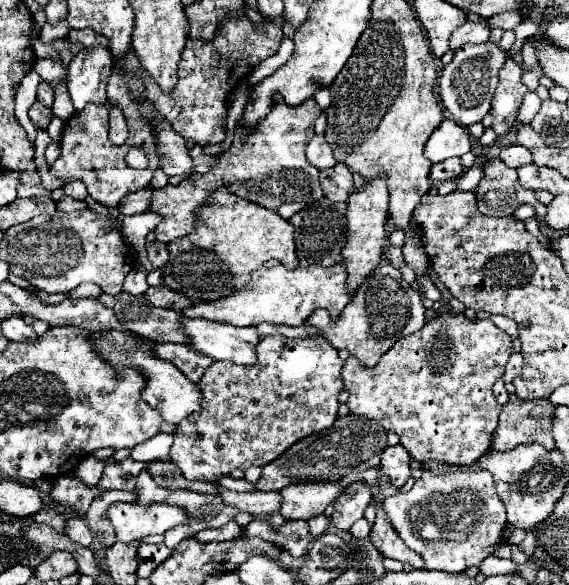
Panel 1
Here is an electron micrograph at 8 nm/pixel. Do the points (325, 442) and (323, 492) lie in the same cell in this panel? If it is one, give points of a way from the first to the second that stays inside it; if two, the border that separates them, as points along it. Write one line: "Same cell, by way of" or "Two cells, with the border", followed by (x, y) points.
Two cells, with the border (281, 491), (282, 489), (284, 489), (284, 487), (296, 483), (323, 483), (326, 481), (339, 481)

